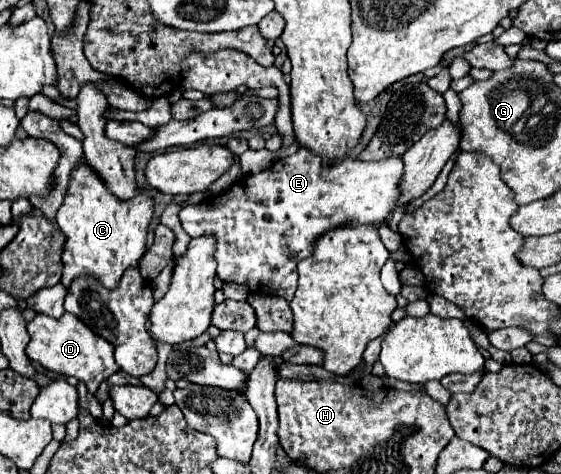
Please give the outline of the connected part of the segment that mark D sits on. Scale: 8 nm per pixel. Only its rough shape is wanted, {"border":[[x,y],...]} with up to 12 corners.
{"border":[[65,313],[27,323],[31,361],[91,393],[121,371],[113,343]]}

